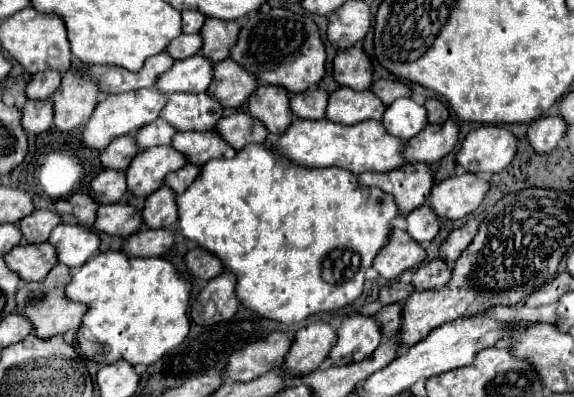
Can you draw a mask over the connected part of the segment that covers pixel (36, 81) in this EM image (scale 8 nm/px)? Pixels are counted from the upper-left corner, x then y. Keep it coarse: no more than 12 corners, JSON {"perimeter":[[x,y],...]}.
{"perimeter":[[38,72],[26,84],[28,100],[46,100],[60,84],[60,72]]}

